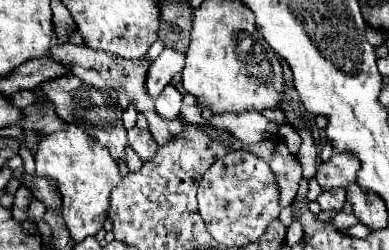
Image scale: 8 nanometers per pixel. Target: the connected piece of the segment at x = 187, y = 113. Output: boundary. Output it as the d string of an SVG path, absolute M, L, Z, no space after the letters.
M180 81L176 84L176 87L178 87L180 93L184 95L181 112L180 115L178 115L177 119L183 124L186 123L199 124L199 125L211 124L214 126L215 122L206 122L207 120L203 118L196 98L193 95L187 93L182 88Z

